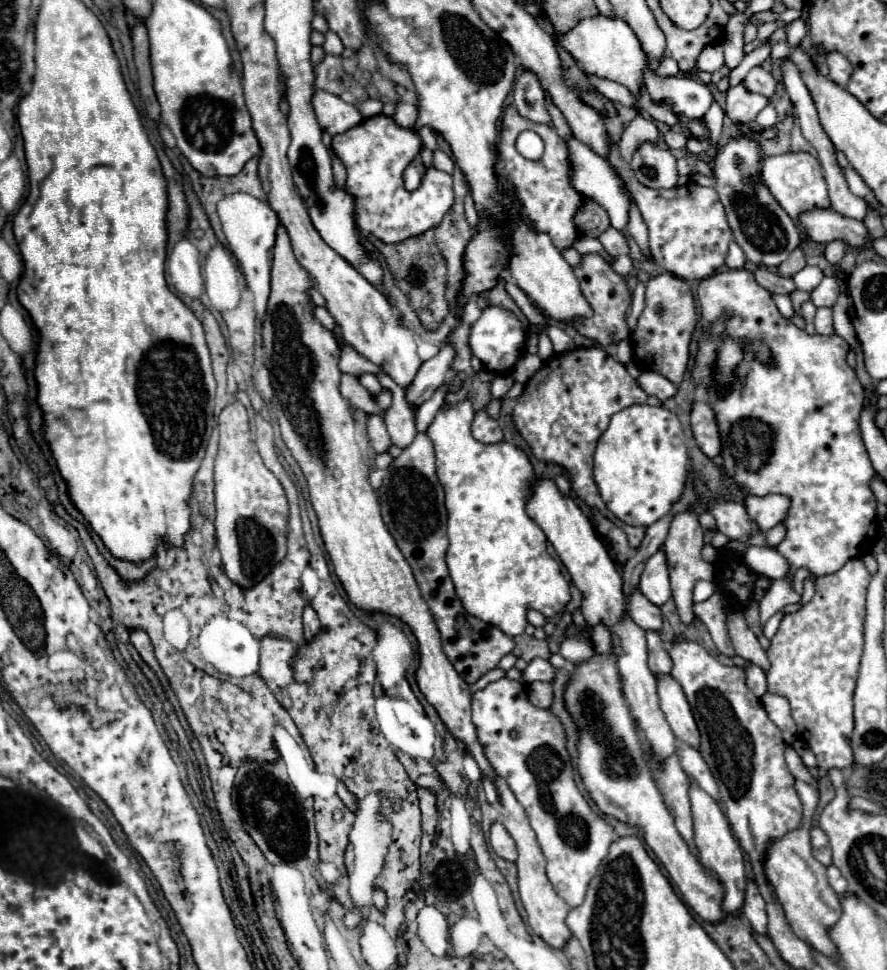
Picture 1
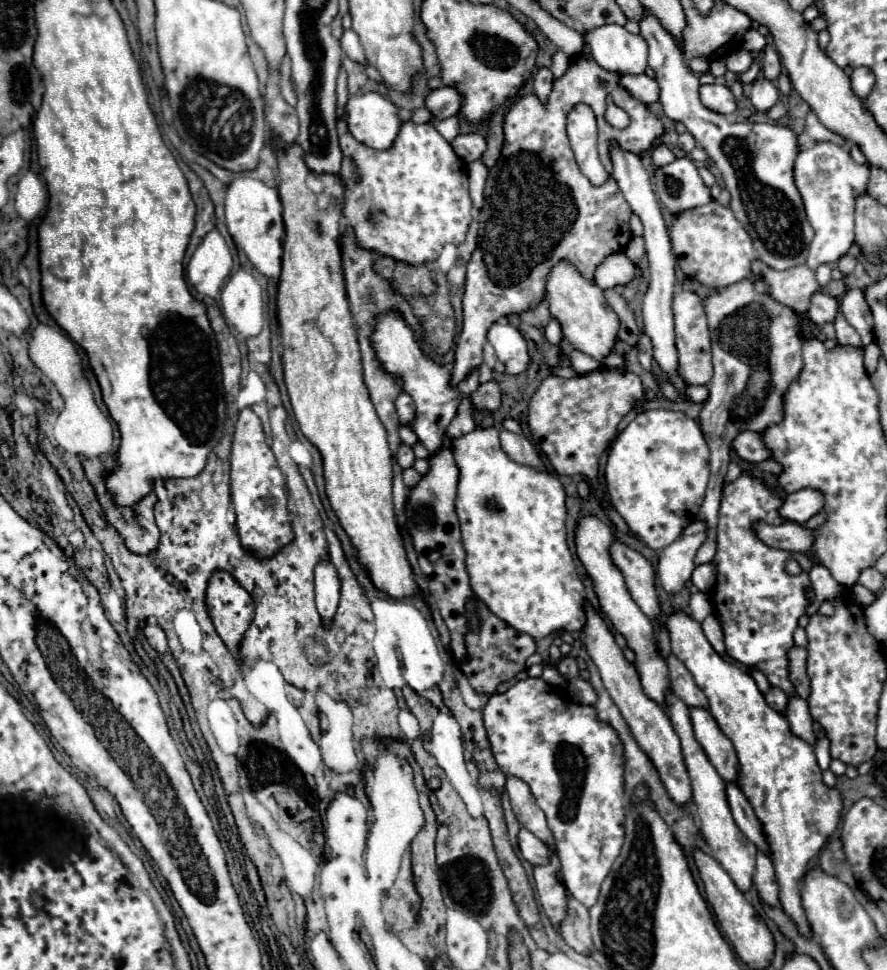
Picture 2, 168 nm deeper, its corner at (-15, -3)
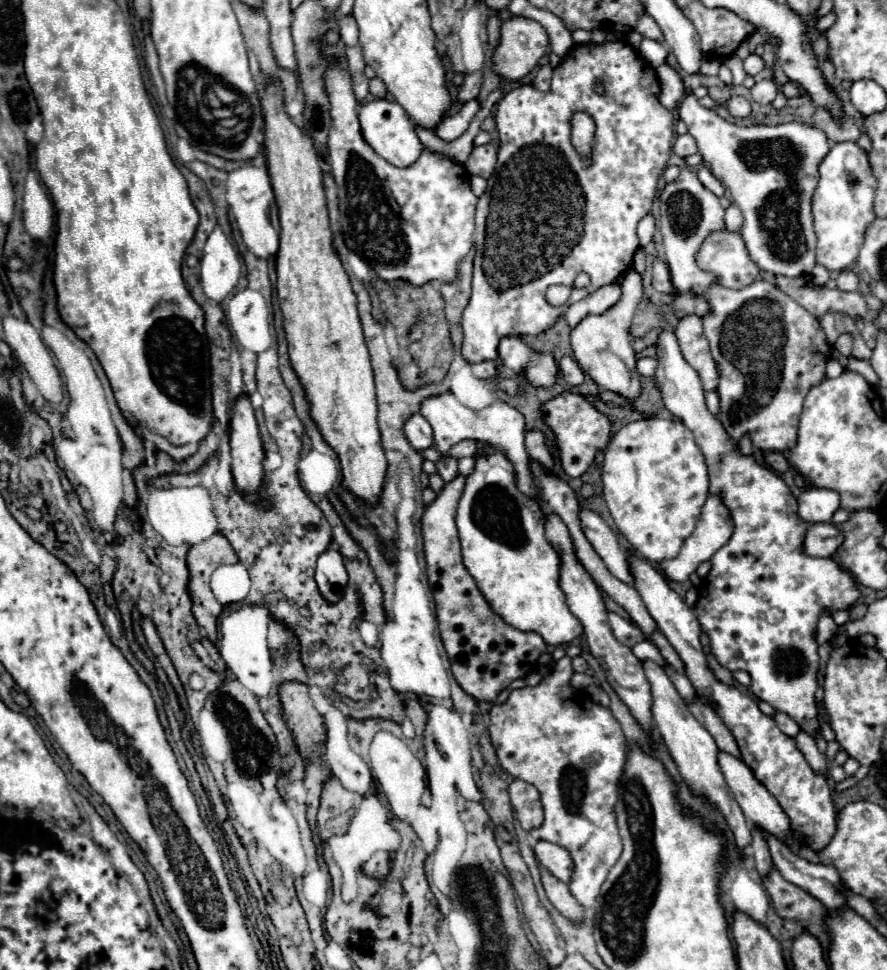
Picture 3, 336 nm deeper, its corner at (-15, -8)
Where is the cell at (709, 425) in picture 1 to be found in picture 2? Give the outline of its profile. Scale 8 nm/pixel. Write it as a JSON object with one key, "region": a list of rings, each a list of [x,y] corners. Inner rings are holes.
{"region":[[[752,431],[738,433],[736,439],[732,441],[732,449],[740,459],[750,461],[750,463],[760,463],[770,457],[770,451],[764,447],[760,435]]]}

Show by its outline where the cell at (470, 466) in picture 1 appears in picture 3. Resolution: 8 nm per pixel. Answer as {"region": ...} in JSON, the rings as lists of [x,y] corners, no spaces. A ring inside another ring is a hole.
{"region":[[[502,452],[476,458],[476,470],[466,478],[456,514],[464,566],[504,622],[540,634],[546,644],[570,644],[582,634],[582,624],[568,610],[558,586],[558,552],[544,536],[544,514],[538,502],[516,492],[514,478],[514,468]]]}

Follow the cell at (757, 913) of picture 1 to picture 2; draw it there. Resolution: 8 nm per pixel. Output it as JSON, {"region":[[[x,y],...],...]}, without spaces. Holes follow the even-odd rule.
{"region":[[[758,853],[756,859],[756,875],[754,875],[754,885],[758,891],[758,897],[762,903],[770,905],[770,907],[778,907],[778,885],[774,879],[774,867],[772,861],[768,859],[768,855]]]}

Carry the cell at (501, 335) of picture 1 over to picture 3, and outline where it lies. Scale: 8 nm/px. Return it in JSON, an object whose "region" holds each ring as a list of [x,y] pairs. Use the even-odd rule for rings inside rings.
{"region":[[[518,336],[502,338],[498,354],[508,370],[520,374],[528,384],[536,388],[550,388],[558,380],[558,366],[554,356],[534,352]]]}

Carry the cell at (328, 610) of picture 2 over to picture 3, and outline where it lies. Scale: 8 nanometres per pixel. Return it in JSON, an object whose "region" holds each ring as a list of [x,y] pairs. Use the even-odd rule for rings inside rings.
{"region":[[[330,546],[318,558],[316,584],[328,602],[338,602],[344,594],[346,582],[348,582],[348,574],[344,568],[344,560],[342,560],[338,548]]]}

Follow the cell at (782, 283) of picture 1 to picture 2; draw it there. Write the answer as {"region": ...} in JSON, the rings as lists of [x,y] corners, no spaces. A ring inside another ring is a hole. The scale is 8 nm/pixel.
{"region":[[[824,293],[812,295],[808,313],[816,325],[822,327],[824,323],[832,323],[836,317],[836,311],[838,311],[838,299],[836,297],[830,297]]]}

